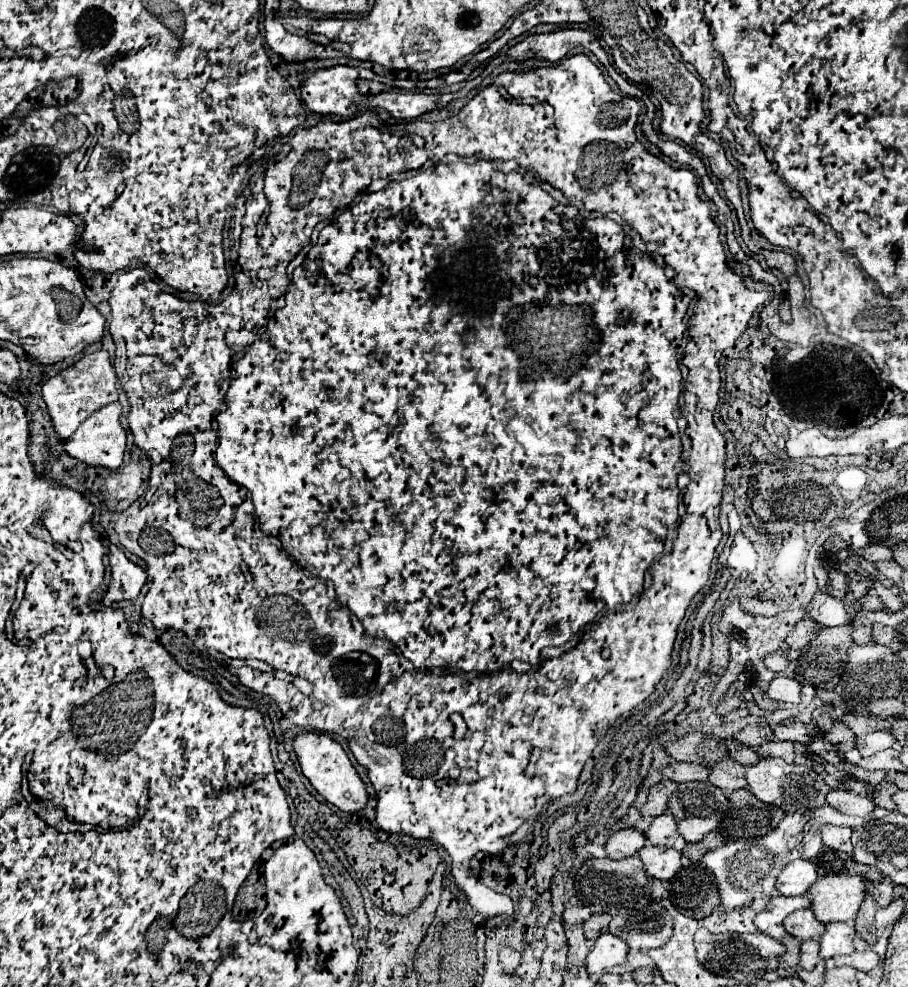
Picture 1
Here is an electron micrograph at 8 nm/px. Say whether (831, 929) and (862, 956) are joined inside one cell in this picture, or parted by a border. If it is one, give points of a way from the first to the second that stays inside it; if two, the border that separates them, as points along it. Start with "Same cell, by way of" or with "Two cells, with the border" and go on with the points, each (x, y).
Two cells, with the border (833, 958), (839, 955), (848, 955), (849, 953), (852, 953), (854, 949), (853, 941), (857, 937)

